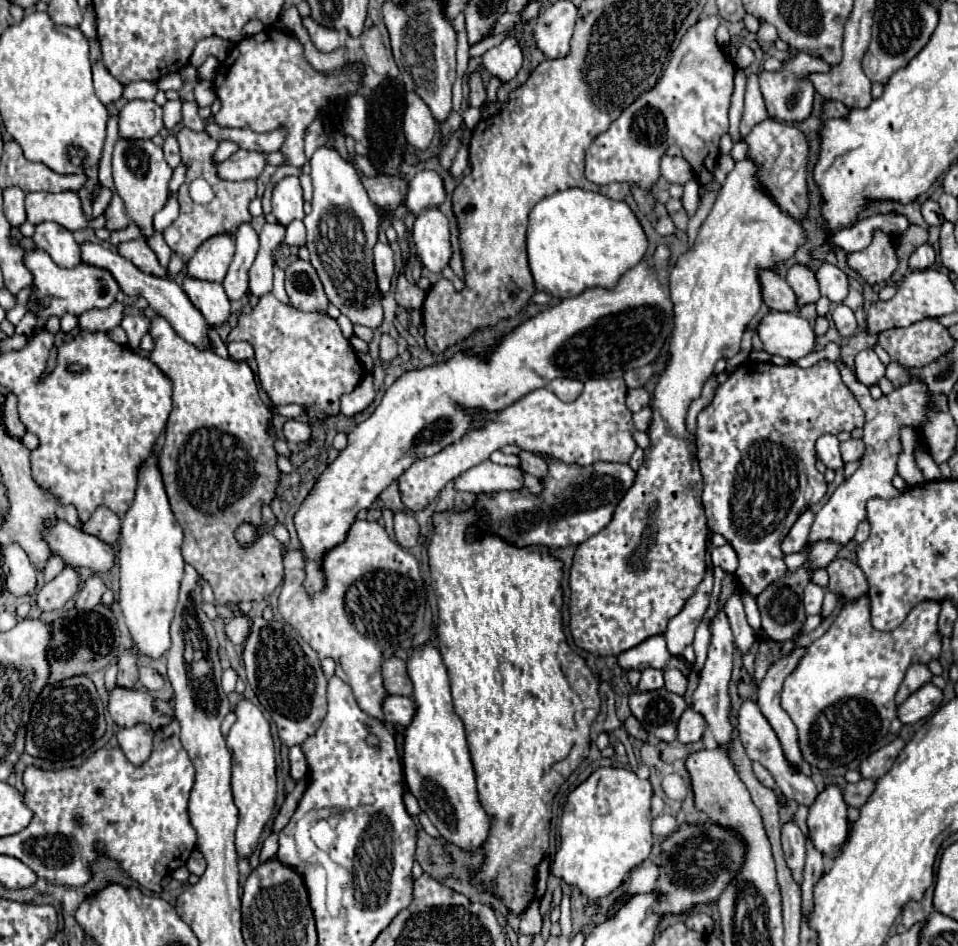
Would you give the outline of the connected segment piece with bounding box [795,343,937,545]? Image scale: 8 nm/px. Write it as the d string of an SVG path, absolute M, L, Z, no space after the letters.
M829 343L825 349L821 351L815 351L815 353L809 353L805 355L803 359L795 361L799 367L811 367L815 361L827 357L827 359L833 359L837 363L837 369L841 373L841 379L843 383L851 389L851 393L857 397L861 409L865 411L865 435L863 435L863 443L865 443L865 455L861 457L861 465L859 469L849 477L845 479L837 489L835 493L831 495L829 503L825 503L817 517L815 517L815 523L811 527L811 533L809 533L809 541L811 543L817 543L817 541L823 541L823 539L831 539L831 541L837 541L841 545L847 545L855 531L857 531L857 525L861 521L867 519L867 501L871 497L881 497L881 499L889 499L889 497L897 497L901 495L901 491L897 491L893 487L893 477L897 475L897 459L903 451L901 447L901 441L899 441L899 431L903 427L911 427L911 429L919 429L923 427L923 423L927 423L927 411L929 409L935 409L931 401L935 401L937 397L931 395L927 391L927 383L923 381L907 381L903 387L895 387L889 395L883 395L881 399L871 399L871 393L869 393L869 387L859 383L855 377L853 377L853 371L847 363L841 361L841 349L839 345L835 343Z

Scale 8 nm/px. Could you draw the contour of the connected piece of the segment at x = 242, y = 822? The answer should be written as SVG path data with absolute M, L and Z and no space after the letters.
M239 701L235 707L237 721L231 727L227 735L227 749L233 755L233 777L231 777L231 789L233 799L239 809L239 825L235 835L235 847L239 859L249 859L255 851L259 837L263 833L263 827L273 815L275 799L277 799L277 763L275 763L275 743L271 737L269 721L263 717L257 705L251 701Z

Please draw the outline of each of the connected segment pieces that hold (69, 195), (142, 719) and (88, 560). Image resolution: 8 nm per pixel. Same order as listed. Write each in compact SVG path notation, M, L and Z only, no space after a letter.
M75 191L27 193L25 209L27 209L27 221L33 225L39 225L43 221L55 221L69 231L83 229L83 227L93 227L93 229L105 227L103 215L97 219L91 219L91 221L85 219L85 215L81 211L81 201Z
M119 685L109 691L109 715L119 727L149 723L153 729L161 729L171 721L153 709L153 697L147 691L127 689Z
M57 521L53 527L47 527L45 539L49 541L51 551L63 555L69 565L87 567L95 573L109 573L115 565L115 549L109 543L87 535L65 521Z

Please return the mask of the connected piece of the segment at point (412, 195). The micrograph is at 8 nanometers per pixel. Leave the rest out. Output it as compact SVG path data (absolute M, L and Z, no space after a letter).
M419 171L411 179L407 199L405 199L405 207L413 215L419 215L429 207L437 207L443 201L445 201L443 181L435 171Z

